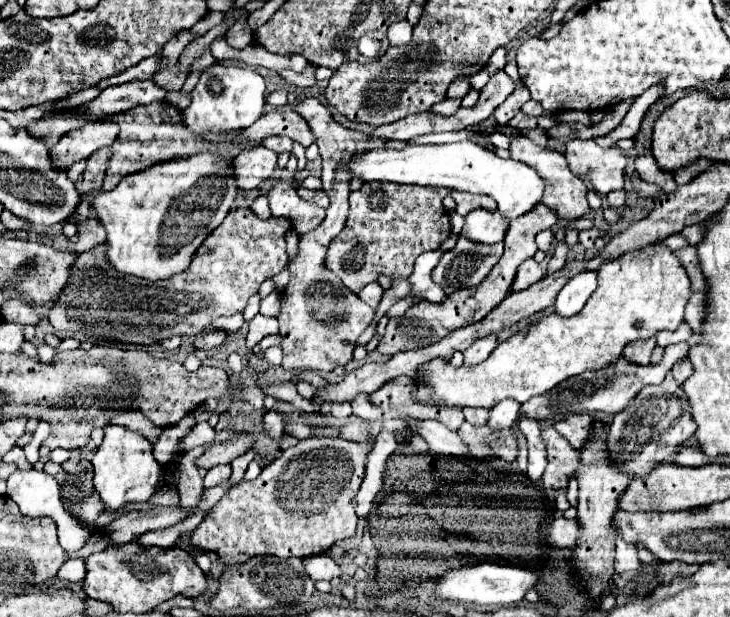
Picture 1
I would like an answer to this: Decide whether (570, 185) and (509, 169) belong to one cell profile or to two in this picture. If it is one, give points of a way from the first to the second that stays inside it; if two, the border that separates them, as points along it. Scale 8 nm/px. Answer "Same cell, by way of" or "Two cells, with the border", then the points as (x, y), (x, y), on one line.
Two cells, with the border (511, 159), (531, 166), (541, 175), (541, 178), (545, 181), (545, 193), (542, 203)

